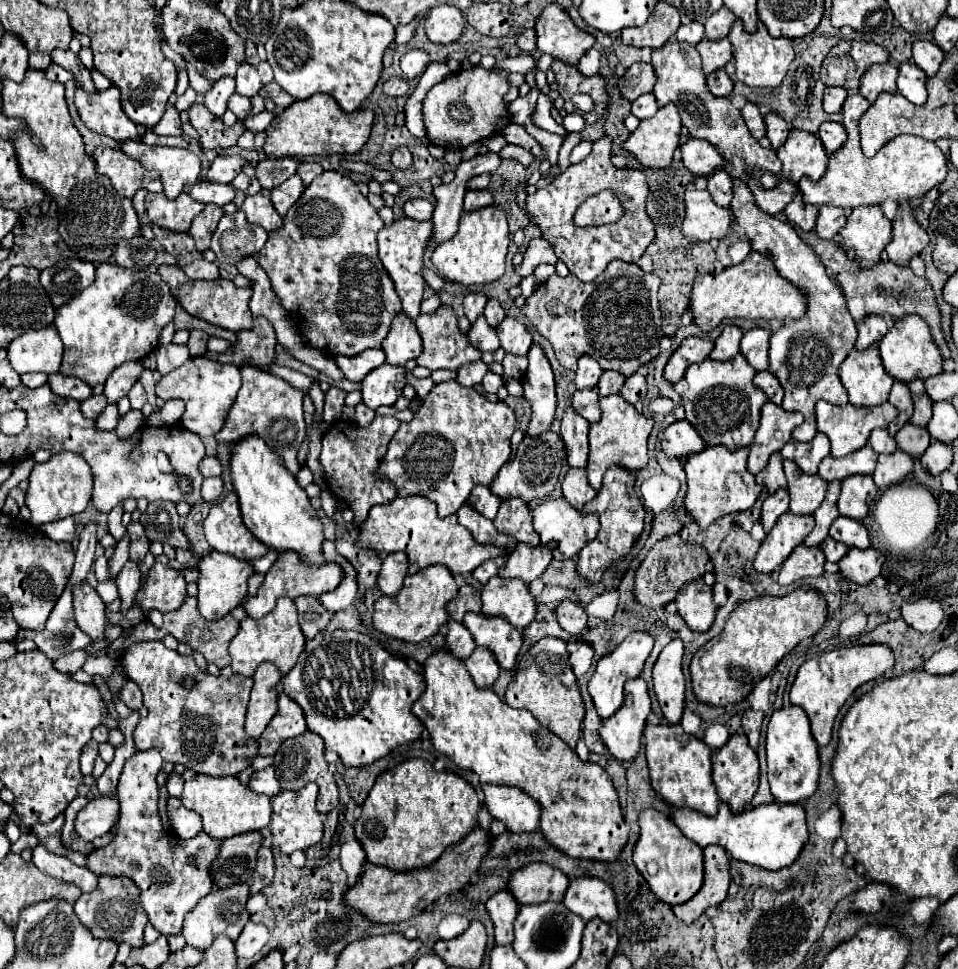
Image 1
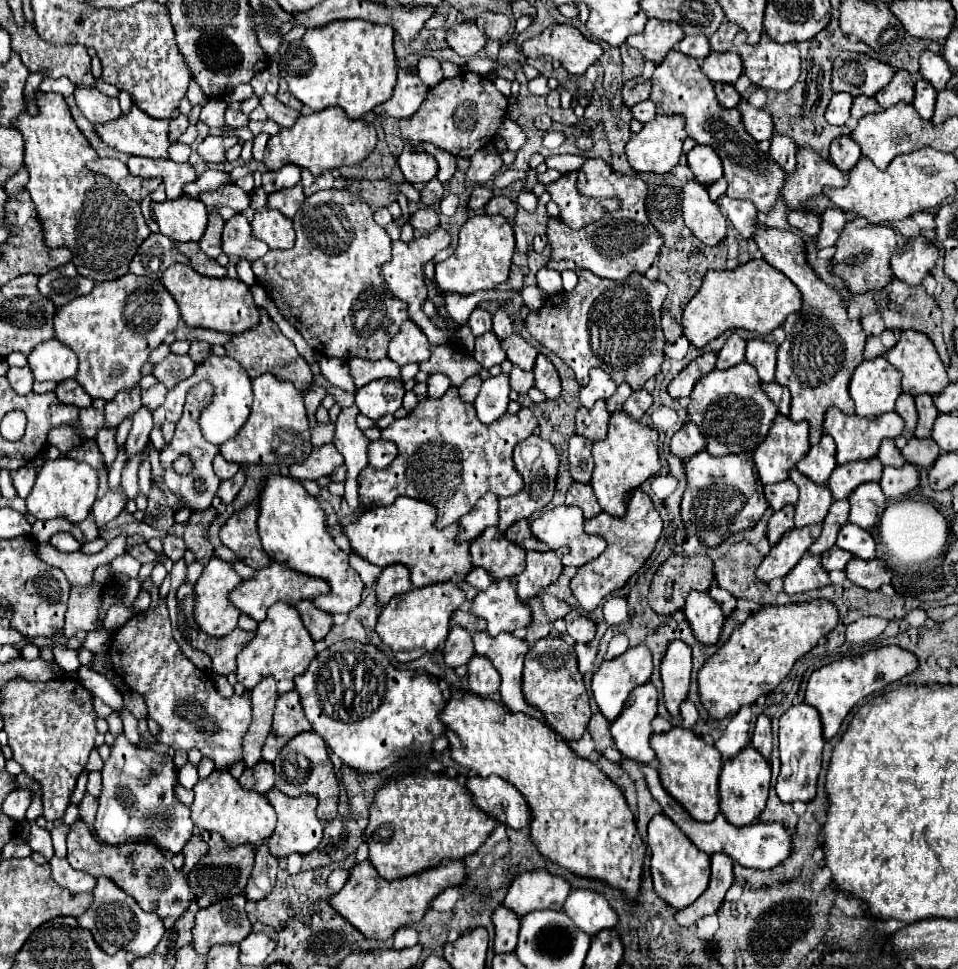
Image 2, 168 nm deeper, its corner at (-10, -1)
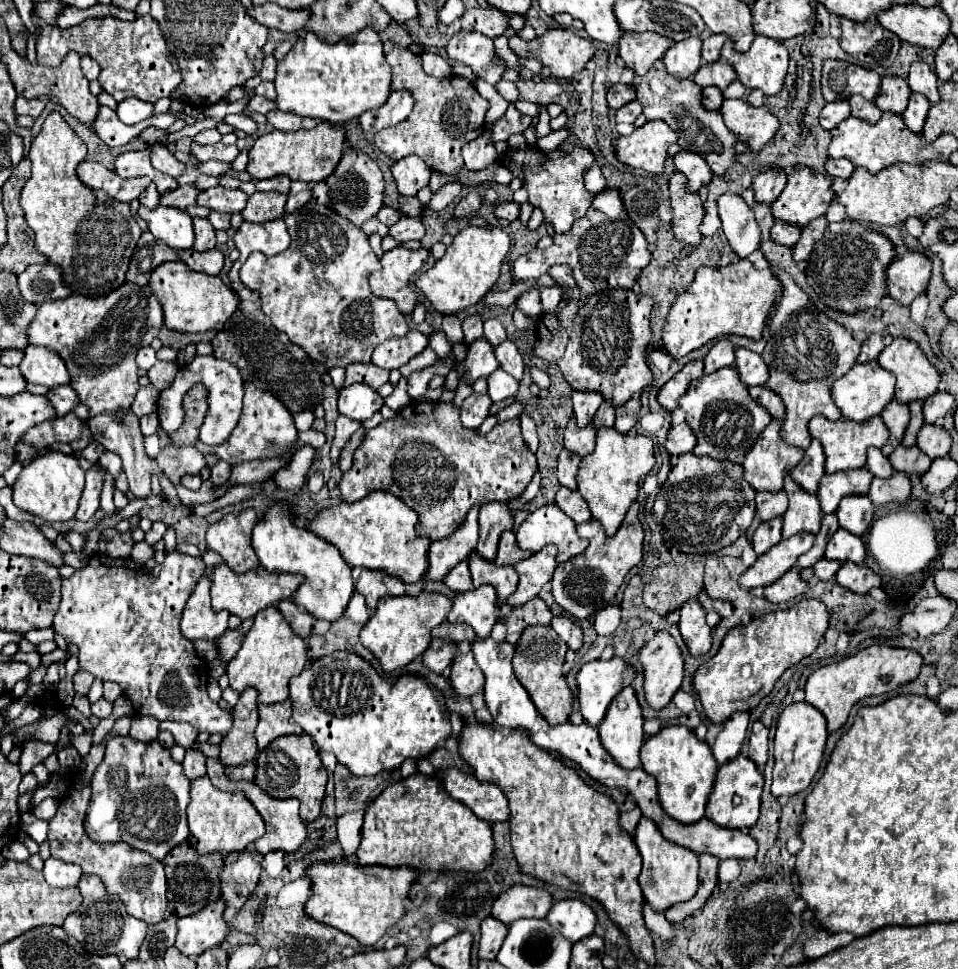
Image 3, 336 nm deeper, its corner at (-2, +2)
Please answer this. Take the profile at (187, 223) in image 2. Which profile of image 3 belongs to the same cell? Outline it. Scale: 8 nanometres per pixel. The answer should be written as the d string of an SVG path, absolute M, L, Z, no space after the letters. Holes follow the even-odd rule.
M140 205L138 215L148 223L150 233L156 239L162 239L168 247L174 249L190 249L194 243L194 227L188 211L178 211L176 207L158 205L156 209L148 209Z

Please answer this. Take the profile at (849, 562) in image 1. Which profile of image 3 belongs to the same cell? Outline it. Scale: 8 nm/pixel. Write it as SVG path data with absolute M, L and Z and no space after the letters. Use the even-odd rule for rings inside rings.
M842 563L840 571L836 573L836 581L860 595L868 593L872 587L880 587L880 575L876 575L870 567L856 563Z

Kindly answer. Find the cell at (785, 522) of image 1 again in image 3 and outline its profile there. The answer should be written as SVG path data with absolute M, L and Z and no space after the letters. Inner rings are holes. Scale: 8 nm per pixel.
M802 531L802 535L794 535L790 539L782 539L776 543L770 551L760 555L756 563L744 571L740 577L740 587L754 589L754 587L766 587L780 579L788 569L796 565L796 559L806 553L814 543L814 535L808 531Z

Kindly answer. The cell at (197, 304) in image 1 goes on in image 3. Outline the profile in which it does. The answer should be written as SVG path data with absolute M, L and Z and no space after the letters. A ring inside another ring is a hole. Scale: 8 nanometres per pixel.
M170 261L156 267L150 277L150 287L162 305L164 325L174 331L202 333L202 331L220 329L238 309L238 297L218 275L214 277L192 271L182 261Z

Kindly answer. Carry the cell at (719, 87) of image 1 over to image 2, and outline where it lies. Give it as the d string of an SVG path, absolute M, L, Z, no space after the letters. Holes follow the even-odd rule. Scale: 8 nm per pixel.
M720 82L720 84L714 84L714 88L716 88L716 98L724 108L736 108L738 106L740 96L734 90L734 86L726 86Z

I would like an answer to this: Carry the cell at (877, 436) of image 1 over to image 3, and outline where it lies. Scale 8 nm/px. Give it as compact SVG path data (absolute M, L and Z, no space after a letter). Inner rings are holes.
M870 447L868 449L868 463L866 467L876 475L876 477L890 477L894 473L894 467L890 467L888 457L878 449L878 447Z

